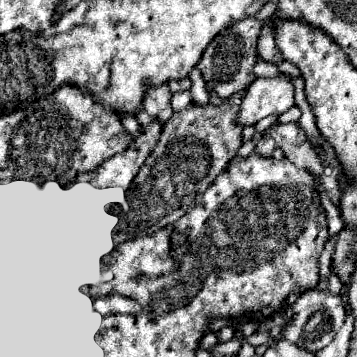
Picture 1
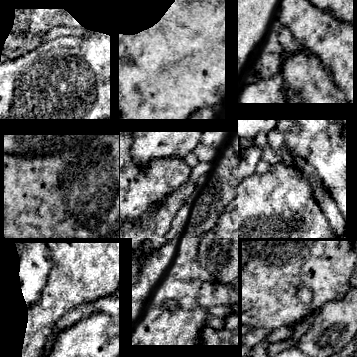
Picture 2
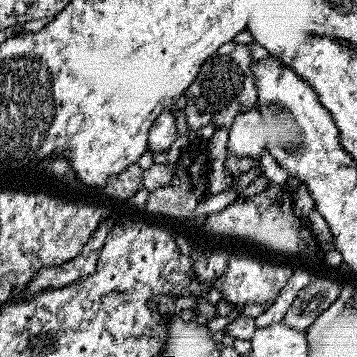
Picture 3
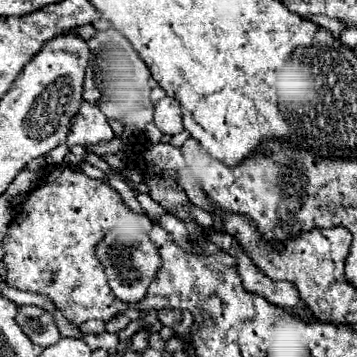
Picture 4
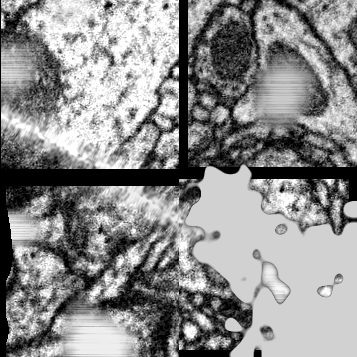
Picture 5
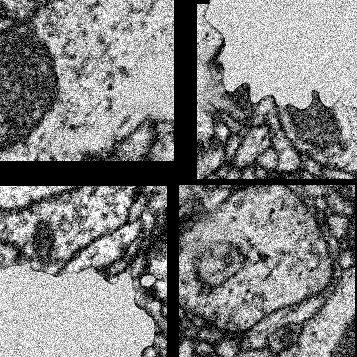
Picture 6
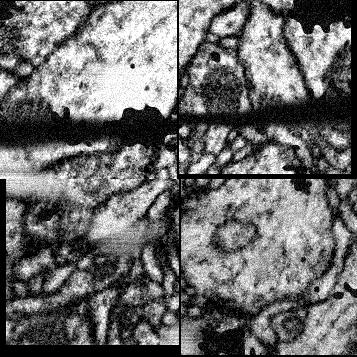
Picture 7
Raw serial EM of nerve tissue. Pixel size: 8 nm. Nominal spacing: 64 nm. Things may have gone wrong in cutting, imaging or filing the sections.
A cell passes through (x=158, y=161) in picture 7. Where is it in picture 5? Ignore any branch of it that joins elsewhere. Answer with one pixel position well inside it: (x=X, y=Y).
(x=193, y=136)

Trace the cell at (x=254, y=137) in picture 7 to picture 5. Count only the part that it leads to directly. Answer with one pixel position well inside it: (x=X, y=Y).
(x=260, y=131)

